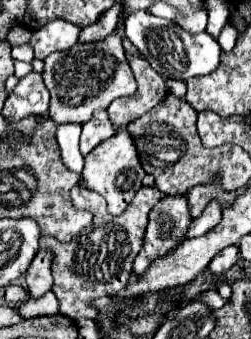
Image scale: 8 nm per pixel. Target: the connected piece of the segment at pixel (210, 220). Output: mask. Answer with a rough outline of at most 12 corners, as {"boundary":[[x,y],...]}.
{"boundary":[[211,202],[187,230],[187,238],[209,232],[221,220],[221,208]]}

